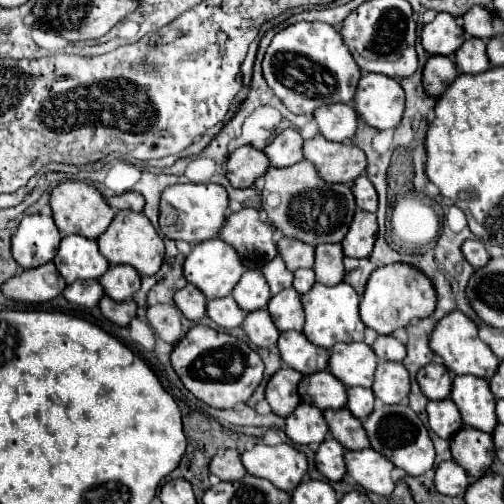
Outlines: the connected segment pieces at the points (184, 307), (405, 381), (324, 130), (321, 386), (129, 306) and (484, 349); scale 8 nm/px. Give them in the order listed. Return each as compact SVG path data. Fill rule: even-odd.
M190 283L174 295L174 301L180 307L180 311L192 321L198 321L200 317L206 315L206 301L208 299L204 297L204 293L198 287L194 287Z
M380 361L372 391L386 405L404 403L410 393L410 375L406 367L394 361Z
M334 103L314 111L320 133L330 141L350 141L356 135L360 117L352 105Z
M318 371L318 373L306 375L302 383L298 385L298 393L304 403L316 405L322 411L332 409L330 405L322 405L322 403L344 403L346 405L348 401L344 383L338 383L338 379L330 375L330 371Z
M102 297L100 309L106 319L110 319L112 323L116 323L120 327L126 327L136 317L136 303L132 299L130 301L114 301L110 297Z
M452 311L442 319L442 323L438 323L434 335L430 335L430 347L434 349L436 355L444 359L444 365L456 375L474 375L474 377L490 379L500 365L500 359L478 337L478 325L460 311Z

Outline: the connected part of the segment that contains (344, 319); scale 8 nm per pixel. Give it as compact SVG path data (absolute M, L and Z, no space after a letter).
M316 283L306 295L302 295L302 305L306 313L304 323L304 335L318 347L330 349L334 343L350 343L350 341L362 341L364 339L364 323L358 315L358 293L348 283L338 283L334 287Z

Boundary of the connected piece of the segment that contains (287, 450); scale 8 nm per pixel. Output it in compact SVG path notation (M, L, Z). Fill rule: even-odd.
M260 443L254 449L242 453L242 463L244 463L244 467L246 467L246 471L250 475L268 479L268 481L272 481L276 487L280 487L286 493L292 493L298 487L298 483L304 479L306 471L308 471L306 455L302 451L298 451L298 449L294 449L288 443L280 443L280 445L274 445L274 447Z

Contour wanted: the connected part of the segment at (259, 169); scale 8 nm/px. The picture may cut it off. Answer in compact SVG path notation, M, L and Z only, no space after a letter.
M246 145L230 153L226 165L226 177L234 187L246 189L252 187L254 181L262 177L268 167L270 167L270 159L266 159L266 153Z

